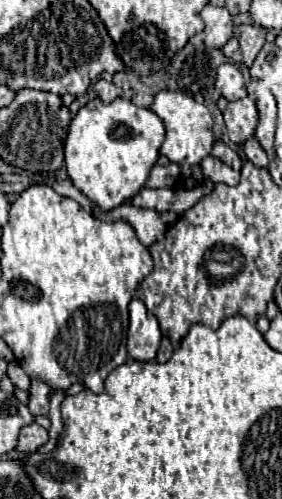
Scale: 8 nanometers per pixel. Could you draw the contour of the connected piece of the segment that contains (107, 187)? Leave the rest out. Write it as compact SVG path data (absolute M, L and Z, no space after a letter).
M94 98L70 122L64 146L68 176L102 212L118 208L146 186L150 170L158 160L164 134L164 124L152 110L138 108L126 98L116 98L110 104Z

